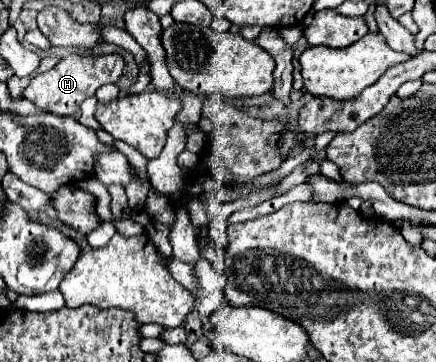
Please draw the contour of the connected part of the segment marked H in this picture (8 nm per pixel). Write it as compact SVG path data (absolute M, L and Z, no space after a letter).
M110 54L110 56L66 56L64 60L60 60L52 70L44 72L44 74L36 74L28 88L24 88L22 98L34 102L40 110L56 114L56 116L76 116L80 104L88 98L94 96L94 92L98 90L98 86L108 84L108 82L118 82L120 74L122 74L122 58L118 54Z

